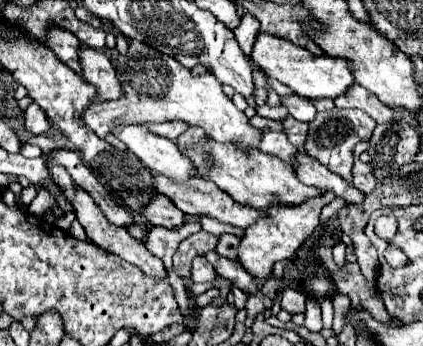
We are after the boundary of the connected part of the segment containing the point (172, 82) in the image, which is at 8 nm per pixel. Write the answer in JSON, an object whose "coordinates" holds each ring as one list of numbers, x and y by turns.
{"coordinates":[[128,40,128,52,116,58,116,76,122,84,122,96,112,102,90,104,82,110,82,122,98,138,106,138,112,124,148,124,148,122,172,122,180,120,190,126,200,126,216,142,240,142,242,146,258,146,260,130,248,124,244,112,240,112,232,100,222,92,222,84,214,74,192,76,178,60,168,54,156,52,150,44]]}

